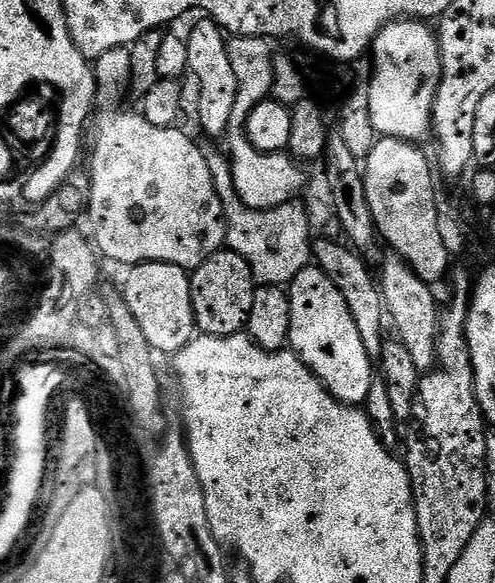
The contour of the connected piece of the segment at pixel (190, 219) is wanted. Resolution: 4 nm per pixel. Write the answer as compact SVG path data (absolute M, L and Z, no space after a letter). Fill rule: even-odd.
M130 47L114 48L105 54L101 54L94 61L95 79L97 81L97 100L100 105L99 112L99 133L95 136L95 153L91 156L91 168L89 167L89 175L91 179L91 204L89 209L89 219L95 227L95 236L93 235L93 244L96 249L104 257L108 256L111 260L116 260L119 264L127 264L126 266L134 266L137 264L175 264L178 268L188 270L198 270L203 263L214 252L220 251L225 244L225 225L223 223L223 207L221 206L221 198L214 189L214 178L211 175L209 166L203 157L204 149L194 144L189 137L183 132L178 132L178 127L158 128L153 126L153 122L146 120L138 111L126 112L123 108L115 108L119 104L119 99L128 95L128 88L131 85L132 67L132 49Z

